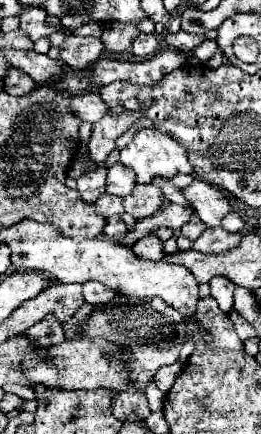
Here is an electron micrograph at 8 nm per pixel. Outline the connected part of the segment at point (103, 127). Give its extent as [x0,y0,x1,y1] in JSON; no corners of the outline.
[88,112,142,162]

